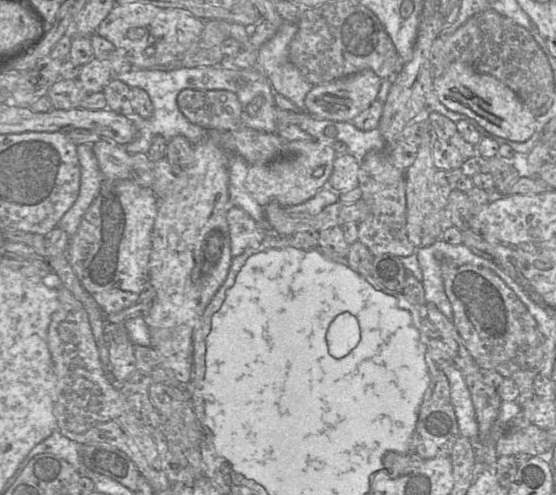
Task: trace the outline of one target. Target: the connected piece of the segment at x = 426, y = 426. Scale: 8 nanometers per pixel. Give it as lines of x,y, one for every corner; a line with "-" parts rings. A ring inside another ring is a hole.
428,359
428,370
430,384
418,411
418,419
411,438
410,450
424,460
439,457
450,458
454,444
461,434
451,403
449,383
441,368
430,359

